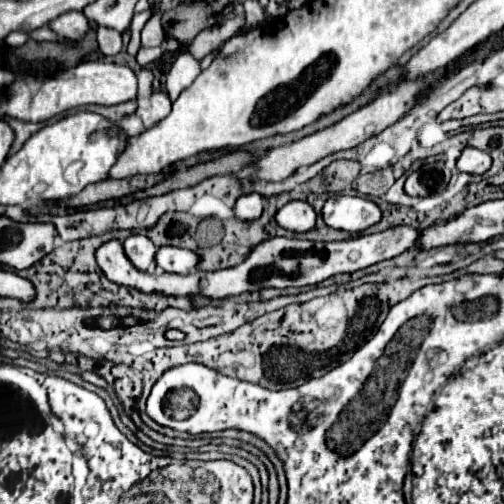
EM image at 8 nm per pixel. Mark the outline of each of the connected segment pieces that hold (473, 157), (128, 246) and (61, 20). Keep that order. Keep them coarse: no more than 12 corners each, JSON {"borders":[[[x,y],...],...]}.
{"borders":[[[464,148],[456,162],[460,172],[484,174],[492,166],[486,152]],[[142,234],[122,242],[124,254],[138,270],[154,262],[156,246]],[[66,12],[50,28],[70,40],[80,40],[90,28],[82,12]]]}

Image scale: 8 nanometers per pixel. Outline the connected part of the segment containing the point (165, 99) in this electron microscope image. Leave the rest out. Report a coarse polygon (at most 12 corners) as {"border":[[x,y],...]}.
{"border":[[154,92],[136,114],[146,128],[158,124],[172,110],[166,92]]}

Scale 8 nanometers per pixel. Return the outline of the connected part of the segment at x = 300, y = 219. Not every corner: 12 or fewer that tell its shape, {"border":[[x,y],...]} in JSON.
{"border":[[308,202],[284,204],[274,220],[292,232],[316,226],[316,212]]}

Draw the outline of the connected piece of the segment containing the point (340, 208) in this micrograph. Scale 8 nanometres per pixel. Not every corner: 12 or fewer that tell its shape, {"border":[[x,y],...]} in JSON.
{"border":[[330,196],[326,226],[362,232],[382,218],[360,196]]}

